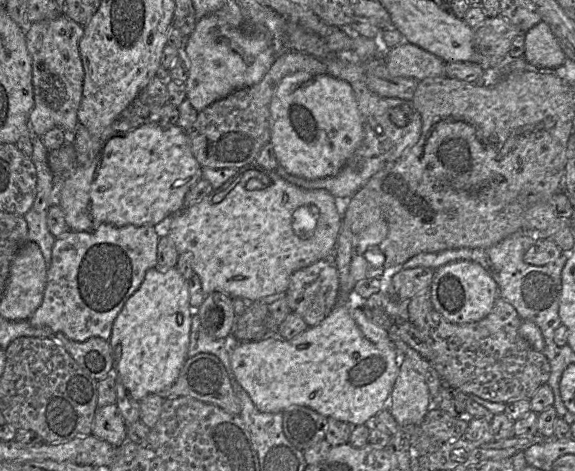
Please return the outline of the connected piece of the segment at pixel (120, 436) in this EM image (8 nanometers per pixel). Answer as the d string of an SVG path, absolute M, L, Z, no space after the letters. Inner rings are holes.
M117 403L97 407L92 424L92 434L114 447L121 446L128 440L126 425Z

